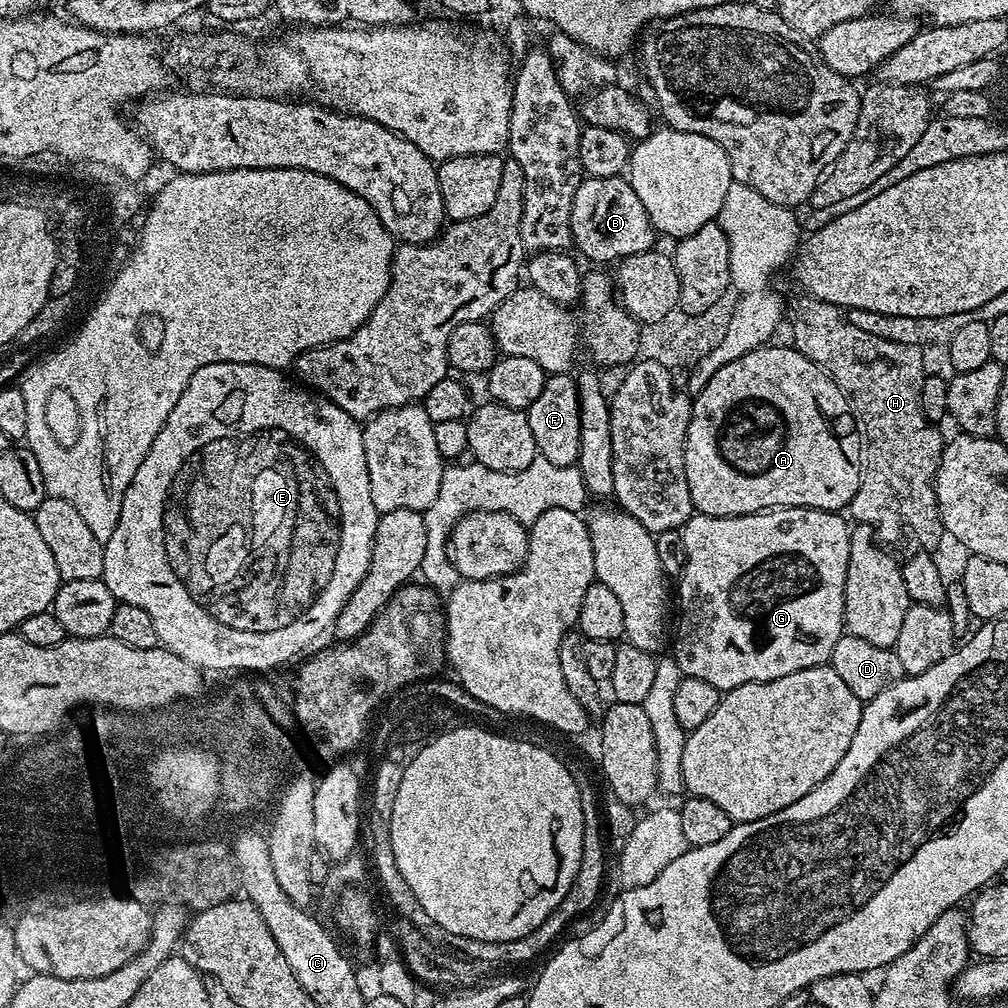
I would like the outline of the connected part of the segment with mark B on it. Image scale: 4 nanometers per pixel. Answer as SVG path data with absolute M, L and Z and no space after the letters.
M623 175L581 179L570 210L570 226L575 251L581 257L584 255L586 259L593 260L596 266L615 265L627 256L653 251L655 244L652 243L658 240L646 207L642 206L641 199Z

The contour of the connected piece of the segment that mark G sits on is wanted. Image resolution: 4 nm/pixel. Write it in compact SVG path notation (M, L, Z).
M773 508L767 512L756 512L752 516L701 516L693 514L682 529L684 541L686 542L686 562L684 570L678 577L680 583L680 625L674 628L674 648L676 644L676 653L674 659L680 667L681 677L689 676L690 678L702 678L702 682L710 682L720 693L728 692L738 686L746 686L754 682L770 682L778 678L786 678L786 674L794 674L794 670L806 670L819 664L828 664L834 654L834 642L838 642L840 636L845 635L844 630L844 591L846 590L846 566L850 562L850 524L843 520L840 512L824 512L821 508Z

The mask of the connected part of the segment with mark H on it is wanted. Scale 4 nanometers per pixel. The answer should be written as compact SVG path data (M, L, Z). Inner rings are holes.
M807 294L801 297L801 300L790 308L791 347L810 358L814 366L821 368L842 389L848 405L852 407L852 415L856 418L856 431L862 441L860 485L852 499L851 511L880 512L876 516L874 532L885 545L892 546L899 536L913 536L920 543L917 545L928 550L935 549L935 544L946 536L936 497L936 475L944 453L946 436L936 429L939 427L933 421L924 416L923 407L920 405L926 375L925 349L919 344L903 344L887 340L885 336L876 336L854 326L838 306L815 300Z

